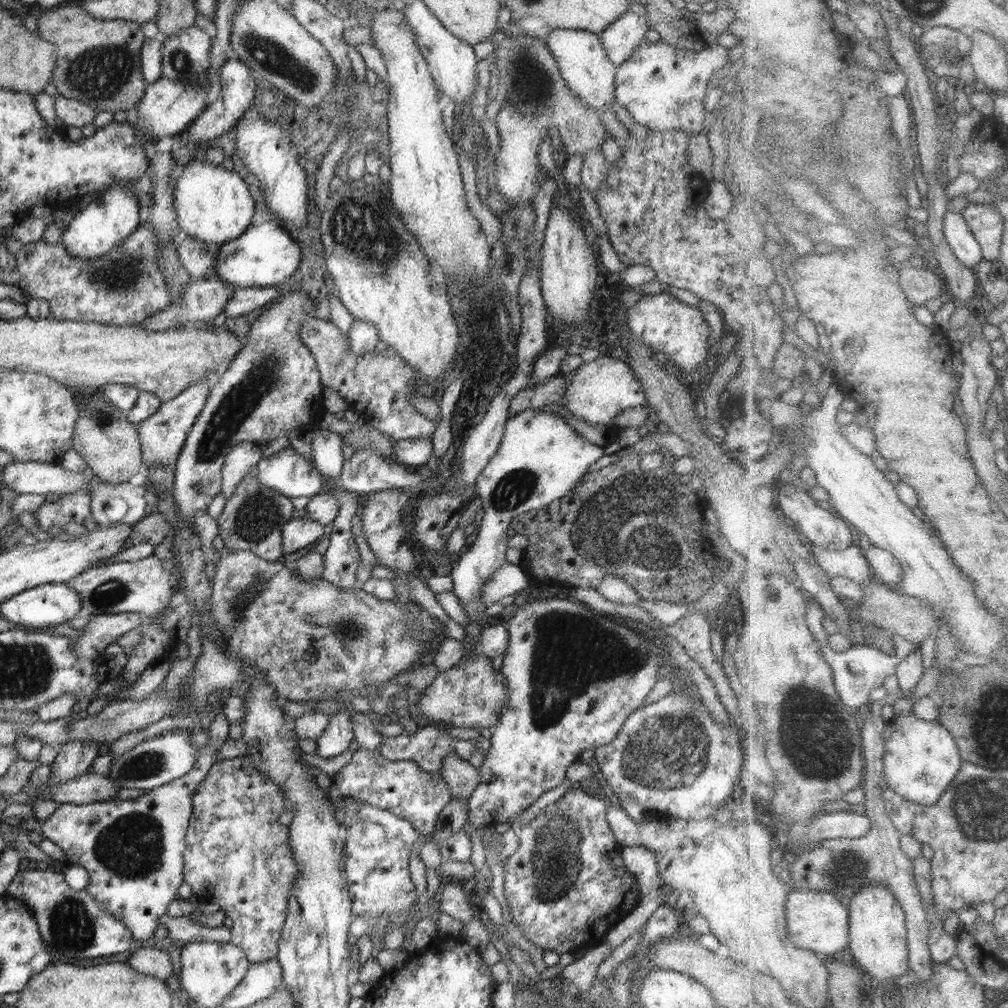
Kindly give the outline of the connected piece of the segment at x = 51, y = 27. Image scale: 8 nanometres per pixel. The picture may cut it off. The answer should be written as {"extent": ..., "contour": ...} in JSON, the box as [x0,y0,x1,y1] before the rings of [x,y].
{"extent":[37,3,146,112],"contour":[[[79,3],[66,4],[37,16],[38,36],[57,48],[51,82],[60,95],[89,104],[97,112],[128,112],[140,102],[145,91],[140,51],[146,37],[138,23],[99,19],[86,12]]]}

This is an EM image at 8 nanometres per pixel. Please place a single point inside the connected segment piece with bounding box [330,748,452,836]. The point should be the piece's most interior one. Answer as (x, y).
(402, 787)

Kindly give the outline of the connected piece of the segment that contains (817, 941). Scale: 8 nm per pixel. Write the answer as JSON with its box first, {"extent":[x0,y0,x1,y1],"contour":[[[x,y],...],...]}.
{"extent":[789,889,851,954],"contour":[[[794,889],[789,898],[790,936],[797,946],[808,948],[818,954],[838,954],[850,950],[851,911],[835,892],[814,889]]]}

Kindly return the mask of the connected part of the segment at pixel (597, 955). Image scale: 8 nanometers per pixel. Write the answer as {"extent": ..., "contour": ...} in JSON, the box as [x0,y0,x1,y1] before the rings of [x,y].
{"extent":[562,942,610,994],"contour":[[[604,942],[596,947],[588,948],[588,952],[579,959],[574,959],[570,965],[562,970],[562,978],[566,978],[570,984],[578,988],[578,992],[587,994],[592,988],[597,969],[605,960],[606,953],[610,951],[610,944]]]}

